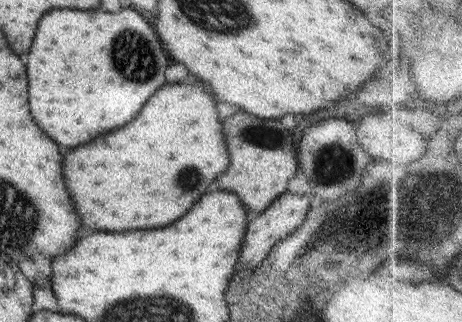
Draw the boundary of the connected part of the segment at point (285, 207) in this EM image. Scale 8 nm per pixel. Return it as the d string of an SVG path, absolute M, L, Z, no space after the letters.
M283 193L277 197L274 202L269 205L263 212L256 211L247 212L247 231L243 237L243 245L241 245L241 253L239 259L235 263L235 271L241 270L253 271L267 256L269 250L275 246L281 239L293 233L307 216L307 211L311 208L310 201L314 197L303 196L294 193Z

